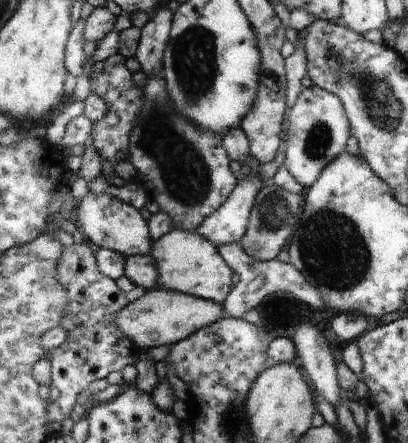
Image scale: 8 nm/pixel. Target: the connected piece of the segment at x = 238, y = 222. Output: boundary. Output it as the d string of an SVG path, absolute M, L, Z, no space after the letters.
M260 173L250 174L232 189L230 196L200 223L196 232L207 238L215 247L239 243L247 231L249 214L255 196L266 184Z

